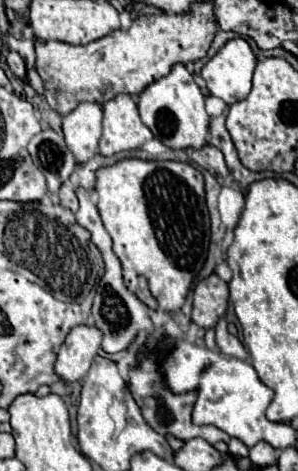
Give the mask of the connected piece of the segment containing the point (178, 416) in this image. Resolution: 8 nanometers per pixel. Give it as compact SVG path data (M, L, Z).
M137 353L135 365L129 371L129 391L135 399L135 403L139 405L145 421L151 425L153 431L157 431L159 435L173 435L181 441L189 441L195 437L201 437L209 443L217 443L217 441L229 441L231 437L227 433L223 433L221 429L217 429L215 425L193 425L191 421L191 405L195 401L195 397L191 397L191 393L187 393L187 397L175 397L173 393L167 393L167 389L163 389L163 381L159 381L159 373L155 373L155 361L151 361L151 357L147 357L147 353Z

